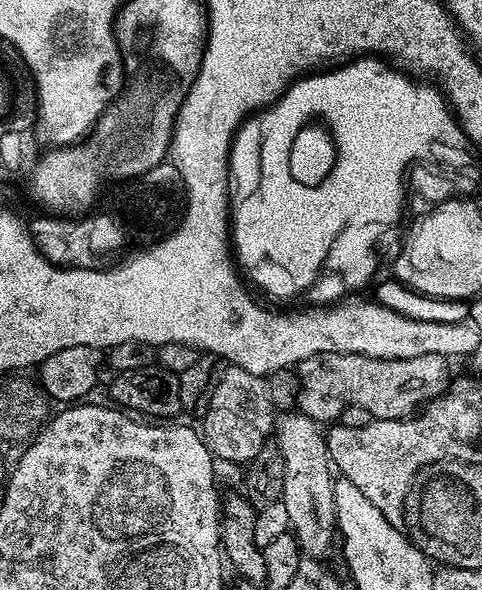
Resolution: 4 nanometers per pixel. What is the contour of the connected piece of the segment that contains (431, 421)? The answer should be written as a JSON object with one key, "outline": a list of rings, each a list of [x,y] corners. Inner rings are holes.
{"outline":[[[452,398],[452,402],[444,402],[444,406],[433,406],[428,403],[423,407],[419,416],[409,416],[406,418],[373,418],[370,424],[365,424],[363,428],[346,428],[339,424],[332,424],[327,427],[323,435],[324,442],[328,447],[328,456],[331,463],[338,471],[339,477],[350,480],[354,488],[362,488],[366,500],[376,498],[376,502],[396,502],[396,499],[404,499],[408,494],[409,487],[412,486],[414,475],[417,473],[419,462],[431,463],[435,454],[440,454],[447,447],[451,447],[452,422],[444,422],[452,410],[456,410],[460,402]]]}

